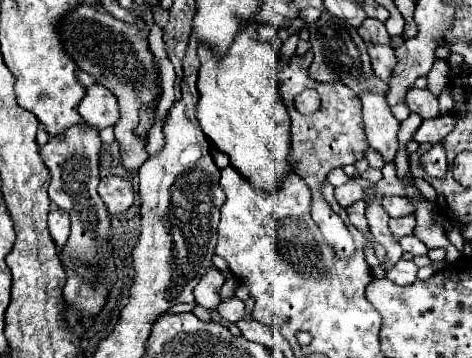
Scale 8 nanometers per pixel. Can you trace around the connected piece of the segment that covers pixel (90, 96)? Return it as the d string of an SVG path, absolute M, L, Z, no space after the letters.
M92 85L86 89L84 99L80 101L80 115L86 123L98 129L116 125L120 117L116 97L112 97L112 91L104 85Z

